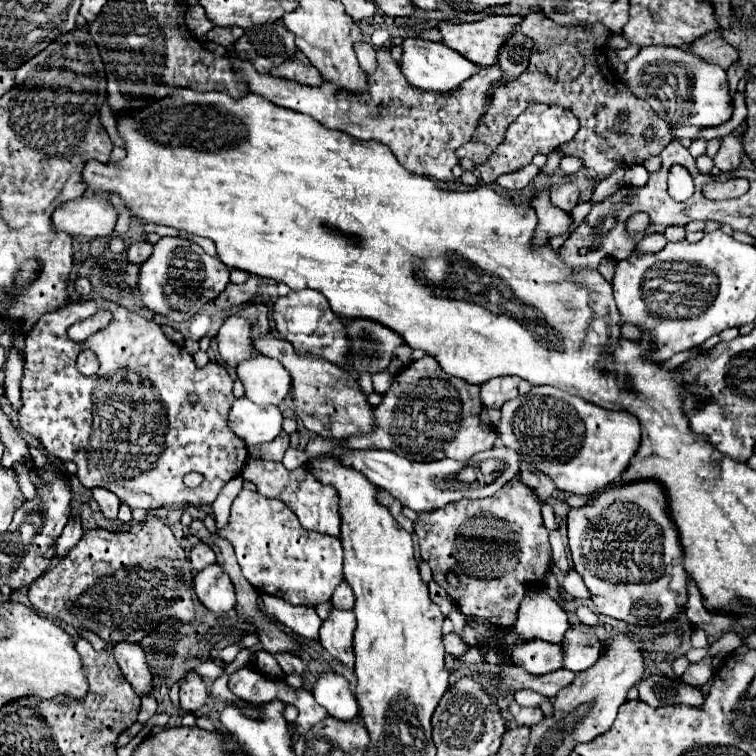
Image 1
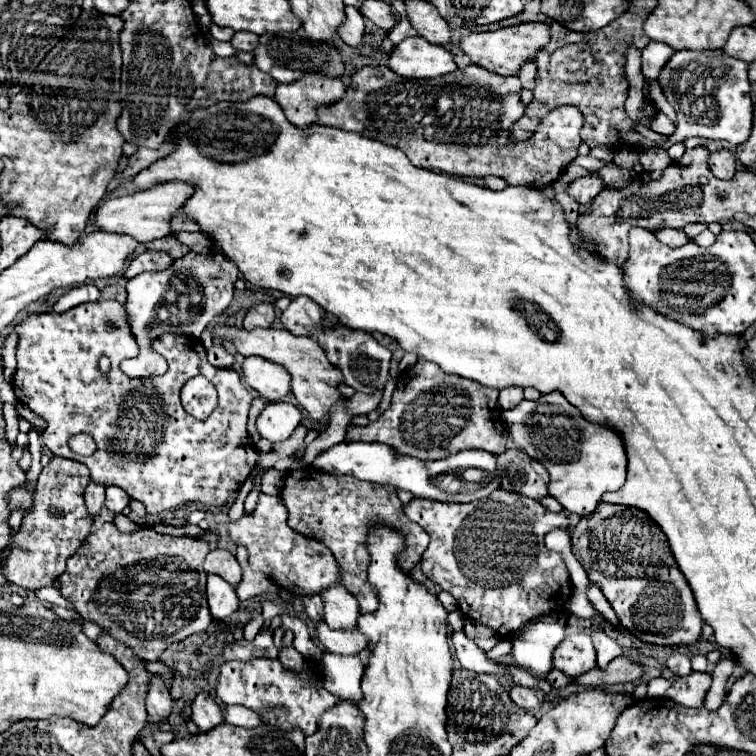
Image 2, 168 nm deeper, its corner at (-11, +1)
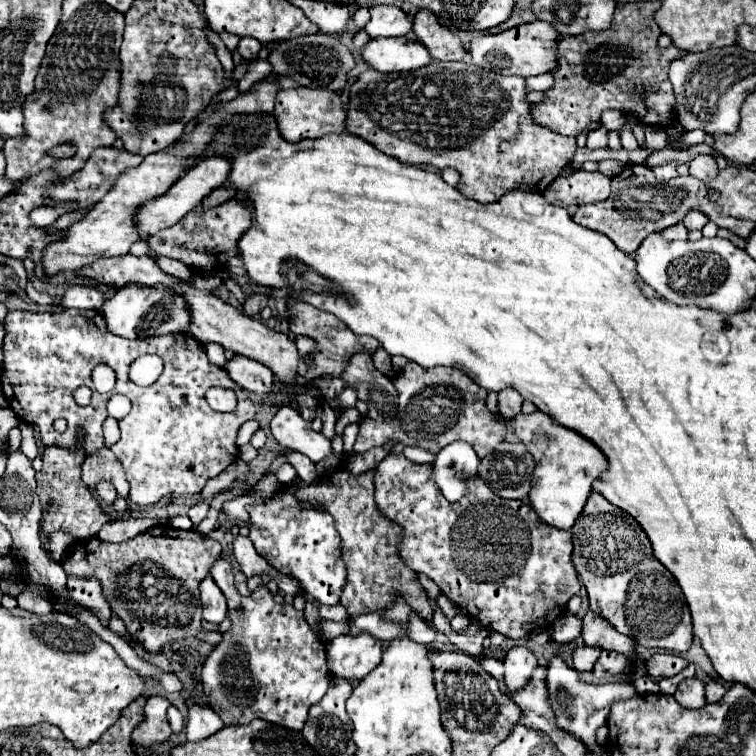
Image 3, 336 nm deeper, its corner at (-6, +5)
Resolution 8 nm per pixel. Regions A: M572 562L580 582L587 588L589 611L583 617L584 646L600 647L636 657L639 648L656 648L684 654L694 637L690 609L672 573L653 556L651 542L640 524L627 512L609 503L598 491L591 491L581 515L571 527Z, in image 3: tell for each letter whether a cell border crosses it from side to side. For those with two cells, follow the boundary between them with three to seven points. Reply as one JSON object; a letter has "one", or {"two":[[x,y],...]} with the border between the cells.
{"A":{"two":[[589,610],[605,619],[617,631],[626,634],[639,647]]}}

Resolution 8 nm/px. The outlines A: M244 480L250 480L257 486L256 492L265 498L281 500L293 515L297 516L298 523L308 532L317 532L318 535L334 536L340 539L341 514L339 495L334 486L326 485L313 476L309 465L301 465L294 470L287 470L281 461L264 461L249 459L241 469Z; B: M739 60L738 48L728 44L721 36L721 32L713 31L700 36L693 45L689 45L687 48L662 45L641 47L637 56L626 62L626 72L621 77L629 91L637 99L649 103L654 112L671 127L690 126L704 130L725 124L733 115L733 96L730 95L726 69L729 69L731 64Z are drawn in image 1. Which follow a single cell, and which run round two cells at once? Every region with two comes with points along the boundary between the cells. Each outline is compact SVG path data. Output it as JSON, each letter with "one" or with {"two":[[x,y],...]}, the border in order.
{"A":"one","B":{"two":[[687,48],[695,52],[702,59],[725,69]]}}

